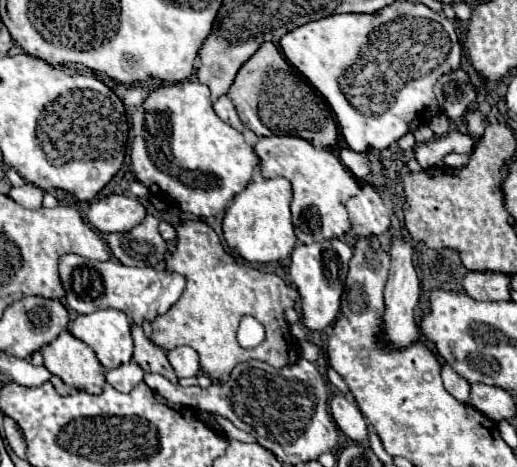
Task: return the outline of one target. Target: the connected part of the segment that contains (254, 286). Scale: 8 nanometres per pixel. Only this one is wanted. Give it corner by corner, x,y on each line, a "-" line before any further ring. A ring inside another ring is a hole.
194,220
188,224
176,224
176,246
166,258
166,268
182,274
188,284
180,300
152,322
154,344
162,346
164,350
172,350
180,344
192,346
200,356
202,370
220,382
226,382
234,366
248,362
250,358
268,362
276,370
298,362
300,344
292,336
284,318
286,306
296,304
298,292
278,274
256,270
228,254
218,234
208,224
-
244,316
254,316
266,328
264,342
252,350
242,348
236,340
236,330

